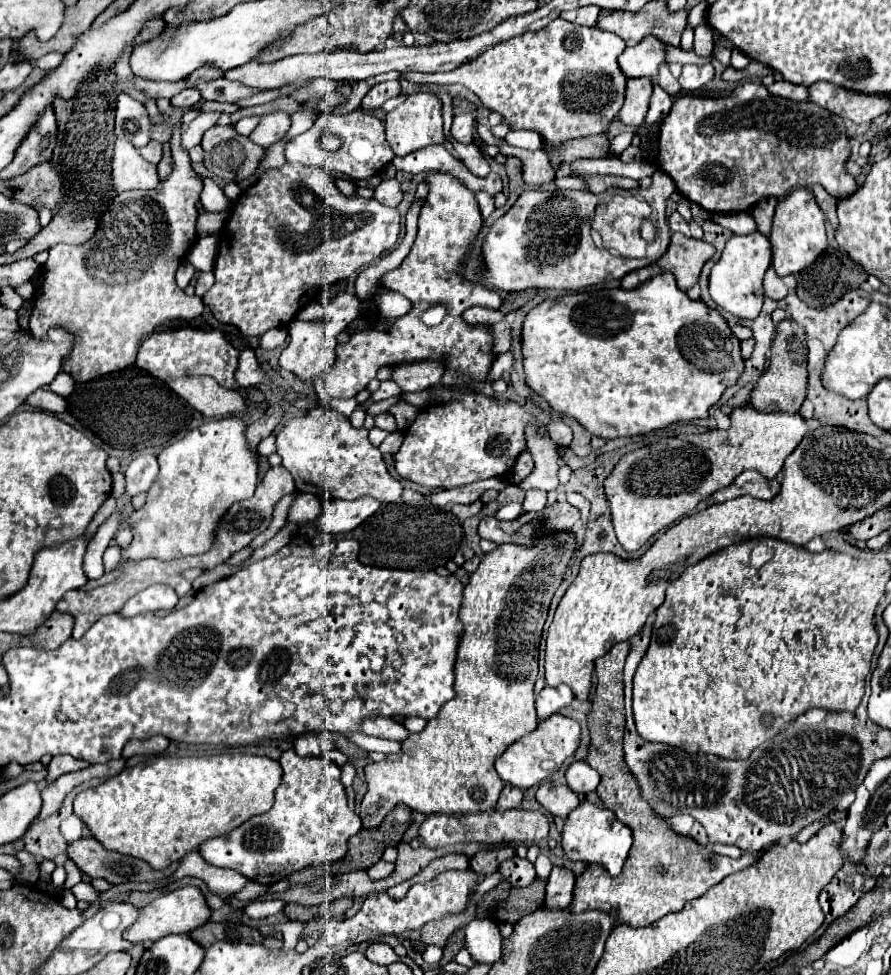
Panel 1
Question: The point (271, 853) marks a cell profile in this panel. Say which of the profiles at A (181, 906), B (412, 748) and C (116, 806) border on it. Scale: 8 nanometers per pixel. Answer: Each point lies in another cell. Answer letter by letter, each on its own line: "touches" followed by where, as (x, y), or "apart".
A: apart
B: touches (361, 821)
C: touches (251, 815)

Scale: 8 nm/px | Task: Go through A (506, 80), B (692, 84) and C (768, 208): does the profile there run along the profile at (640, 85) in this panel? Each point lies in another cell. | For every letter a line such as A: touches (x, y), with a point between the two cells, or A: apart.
A: touches (623, 99)
B: apart
C: apart

